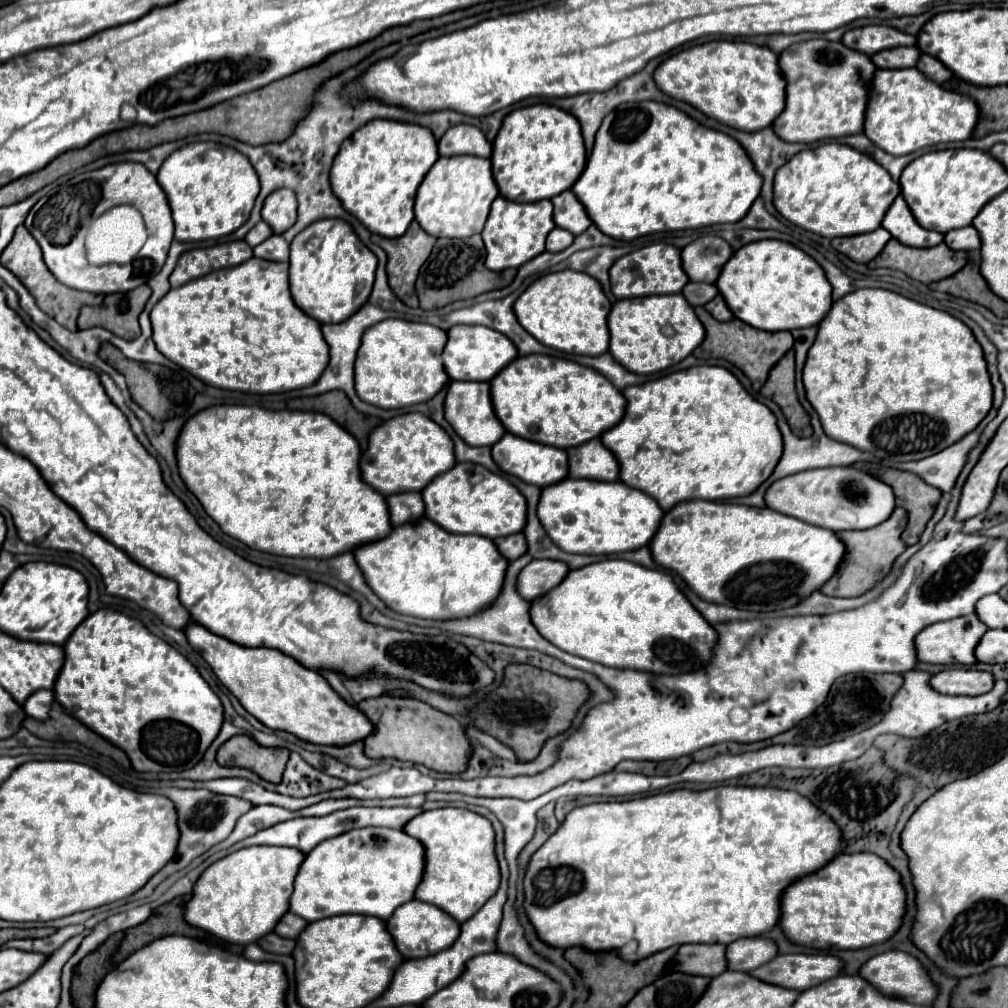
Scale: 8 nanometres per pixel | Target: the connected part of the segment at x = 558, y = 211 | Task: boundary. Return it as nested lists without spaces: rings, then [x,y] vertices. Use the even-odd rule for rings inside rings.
[[[571,190],[553,196],[551,202],[555,206],[553,218],[559,228],[565,228],[567,232],[573,232],[577,236],[593,224],[585,212],[585,206],[577,200],[577,196]]]

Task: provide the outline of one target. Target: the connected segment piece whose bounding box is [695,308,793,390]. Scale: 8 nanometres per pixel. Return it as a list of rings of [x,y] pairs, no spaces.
[[[695,308],[695,312],[697,312],[697,316],[703,322],[705,332],[707,332],[699,350],[707,358],[723,358],[723,360],[729,360],[731,364],[735,364],[751,380],[753,390],[759,390],[765,384],[769,370],[777,364],[777,360],[787,350],[793,348],[791,332],[761,332],[757,328],[747,328],[747,324],[737,320],[737,318],[729,320],[729,322],[713,320],[713,316],[709,316],[709,312],[705,308]]]

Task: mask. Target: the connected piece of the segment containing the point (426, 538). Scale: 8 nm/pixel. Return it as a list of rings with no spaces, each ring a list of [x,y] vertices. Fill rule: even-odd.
[[[425,516],[417,524],[393,526],[389,536],[357,546],[353,556],[365,582],[389,608],[431,620],[471,616],[491,604],[501,592],[507,568],[507,560],[489,538],[455,536]]]

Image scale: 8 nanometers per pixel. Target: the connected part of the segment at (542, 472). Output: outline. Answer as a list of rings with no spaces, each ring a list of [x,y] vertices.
[[[505,432],[505,436],[497,444],[493,444],[491,456],[493,456],[495,464],[503,472],[513,474],[513,476],[517,476],[517,478],[521,478],[521,480],[525,480],[529,484],[535,484],[539,488],[557,484],[559,480],[563,480],[567,476],[567,470],[569,470],[569,466],[567,466],[567,452],[565,450],[547,446],[547,444],[537,444],[537,442],[513,436],[509,432]]]

